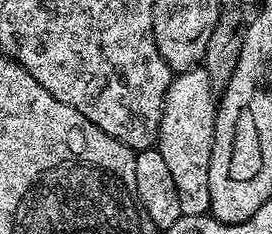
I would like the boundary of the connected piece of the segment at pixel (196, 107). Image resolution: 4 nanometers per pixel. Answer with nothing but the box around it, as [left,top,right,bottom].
[156,68,216,218]

